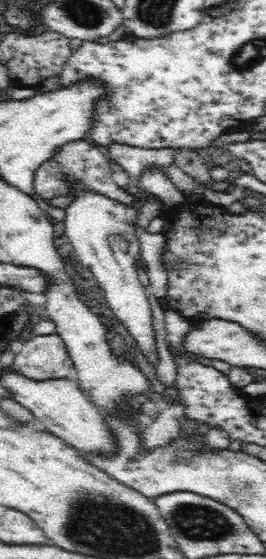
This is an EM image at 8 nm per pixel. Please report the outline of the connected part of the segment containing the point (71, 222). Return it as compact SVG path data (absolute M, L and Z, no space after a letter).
M80 194L74 198L74 202L66 208L66 236L78 256L78 260L90 268L90 272L96 277L100 286L99 294L103 296L103 300L108 302L108 306L116 314L120 323L132 335L135 346L138 348L148 361L154 366L159 364L158 352L156 352L155 333L152 326L154 316L152 316L152 308L148 301L148 293L146 286L140 283L138 272L136 271L136 258L140 255L140 245L138 244L138 231L134 228L136 224L136 210L130 206L124 206L120 202L116 202L110 196L102 196L101 194Z

